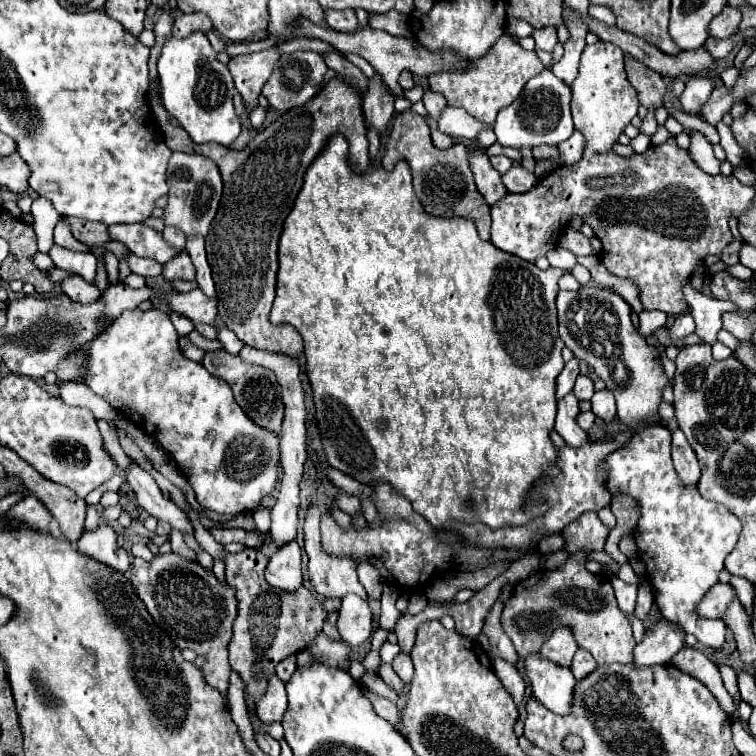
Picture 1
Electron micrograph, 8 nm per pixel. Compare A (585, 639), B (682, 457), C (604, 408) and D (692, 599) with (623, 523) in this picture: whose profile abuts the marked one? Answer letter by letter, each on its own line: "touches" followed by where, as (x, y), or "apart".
A: touches (605, 540)
B: apart
C: apart
D: touches (636, 506)

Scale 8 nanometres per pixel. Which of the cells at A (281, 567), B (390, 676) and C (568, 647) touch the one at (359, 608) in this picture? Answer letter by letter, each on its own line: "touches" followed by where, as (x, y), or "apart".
A: apart
B: apart
C: apart

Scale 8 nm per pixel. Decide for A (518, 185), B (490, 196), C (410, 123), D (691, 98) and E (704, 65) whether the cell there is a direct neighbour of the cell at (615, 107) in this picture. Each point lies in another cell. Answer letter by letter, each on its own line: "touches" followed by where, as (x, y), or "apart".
A: touches (524, 191)
B: touches (499, 200)
C: touches (491, 223)
D: apart
E: touches (613, 44)

